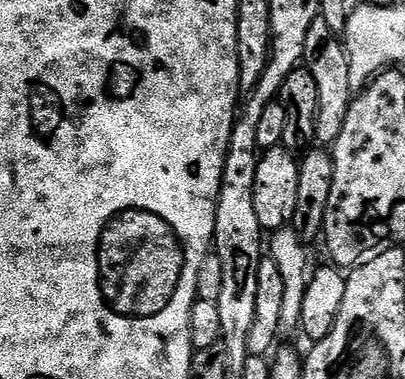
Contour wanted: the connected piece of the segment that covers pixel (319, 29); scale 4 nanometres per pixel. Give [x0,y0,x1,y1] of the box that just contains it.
[303,17,354,147]

